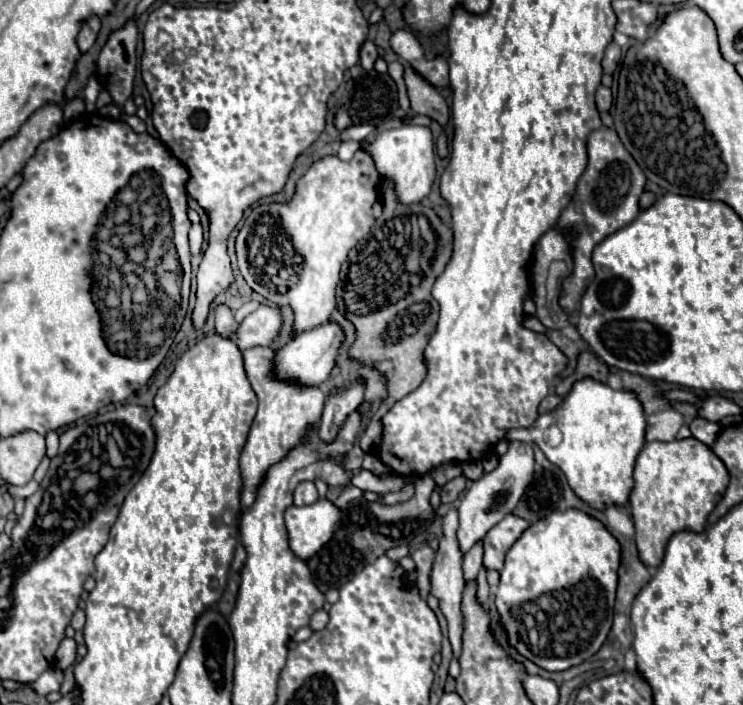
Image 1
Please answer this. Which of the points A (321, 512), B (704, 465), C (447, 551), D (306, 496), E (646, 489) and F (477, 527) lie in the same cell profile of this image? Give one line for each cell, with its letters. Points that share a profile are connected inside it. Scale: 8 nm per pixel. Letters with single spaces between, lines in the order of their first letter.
A
B E
C
D
F

